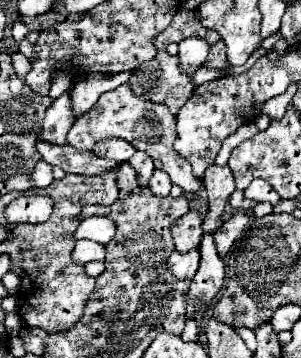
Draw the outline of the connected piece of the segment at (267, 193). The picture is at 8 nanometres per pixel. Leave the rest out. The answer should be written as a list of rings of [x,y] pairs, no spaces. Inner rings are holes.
[[[254,179],[250,183],[250,187],[244,191],[246,199],[254,199],[254,201],[268,201],[272,205],[276,205],[280,201],[280,195],[272,189],[272,185],[264,179]]]

